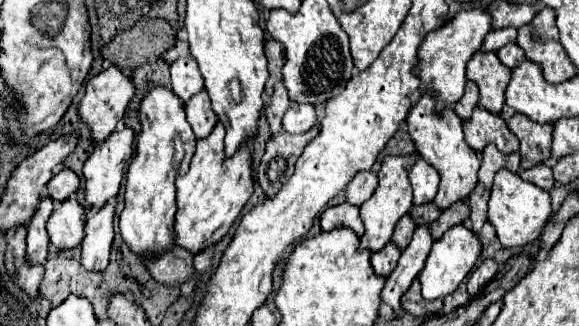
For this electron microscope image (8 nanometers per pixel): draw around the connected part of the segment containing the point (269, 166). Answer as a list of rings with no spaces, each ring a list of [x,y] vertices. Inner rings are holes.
[[[318,125],[308,129],[308,133],[300,133],[300,135],[278,133],[266,143],[266,153],[260,161],[256,179],[268,199],[276,195],[284,183],[288,183],[288,179],[292,177],[294,163],[302,155],[308,141],[316,137],[316,133],[318,133]]]

